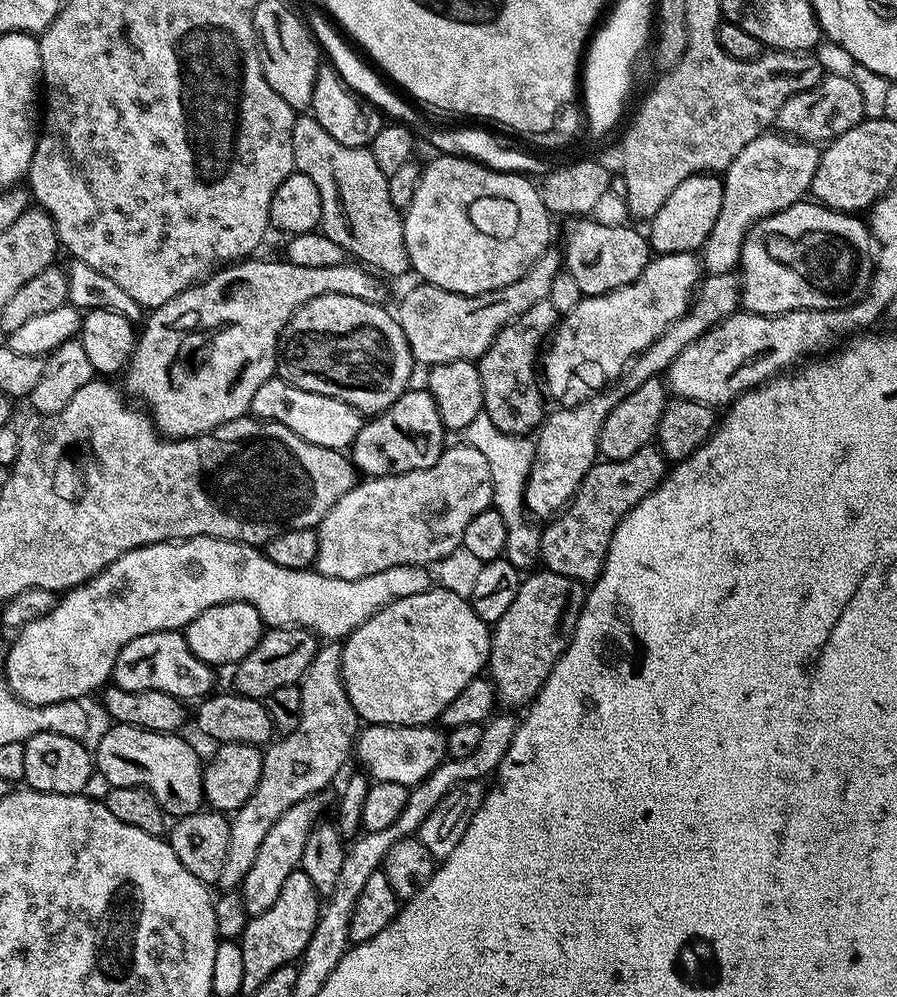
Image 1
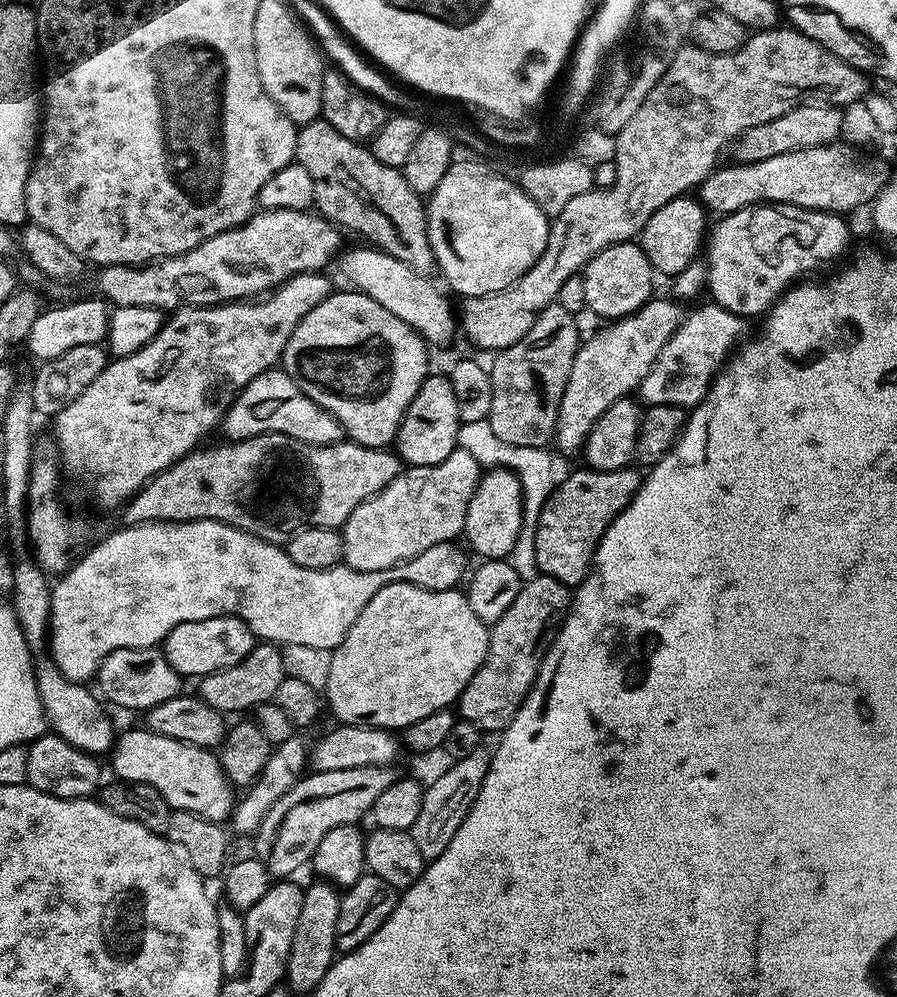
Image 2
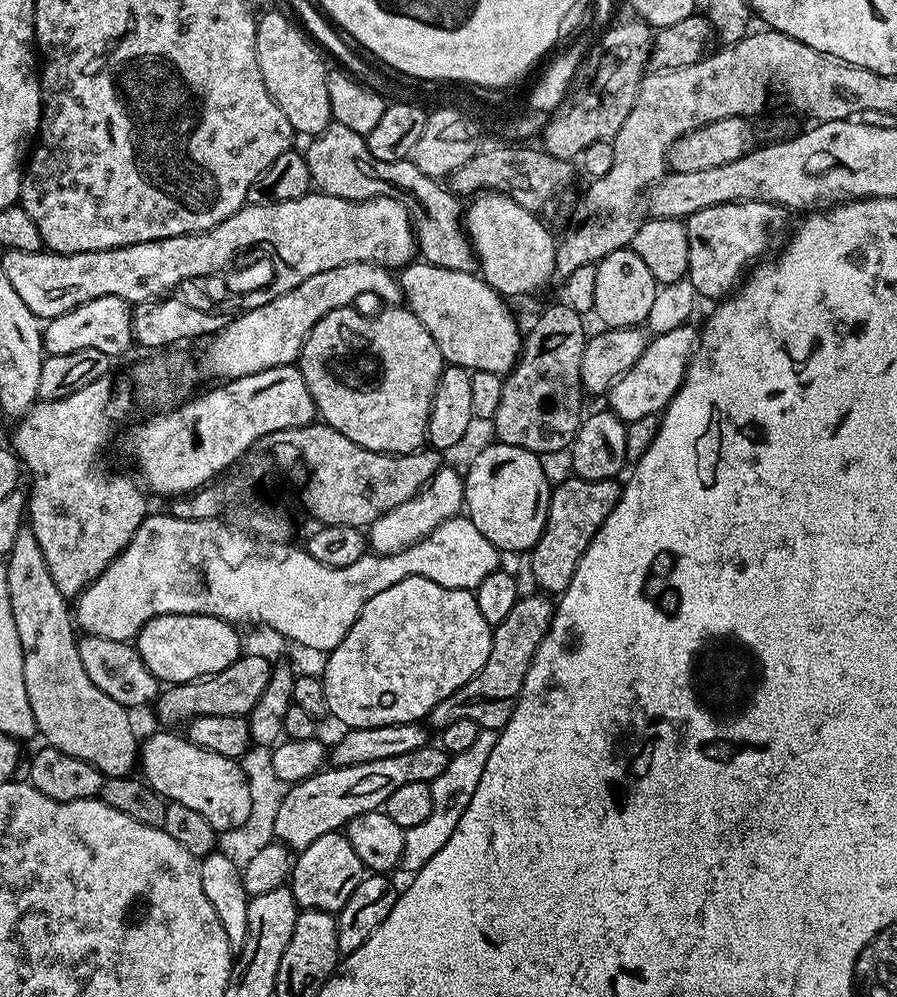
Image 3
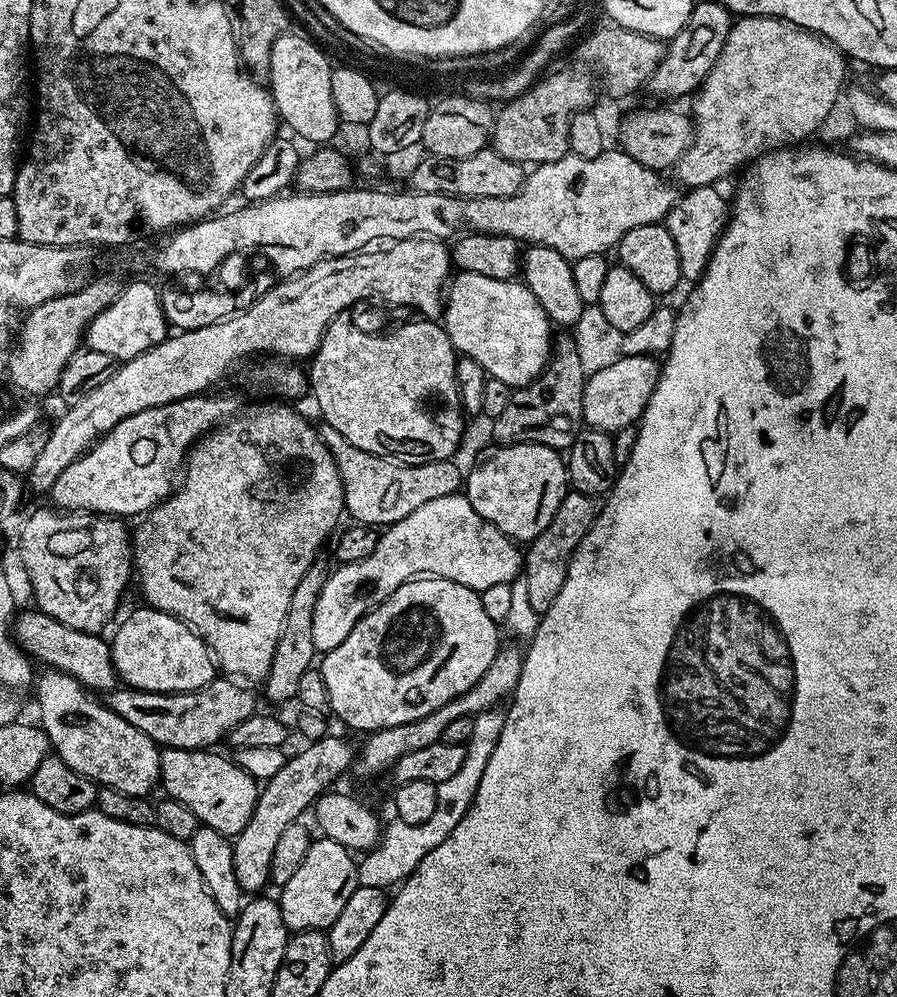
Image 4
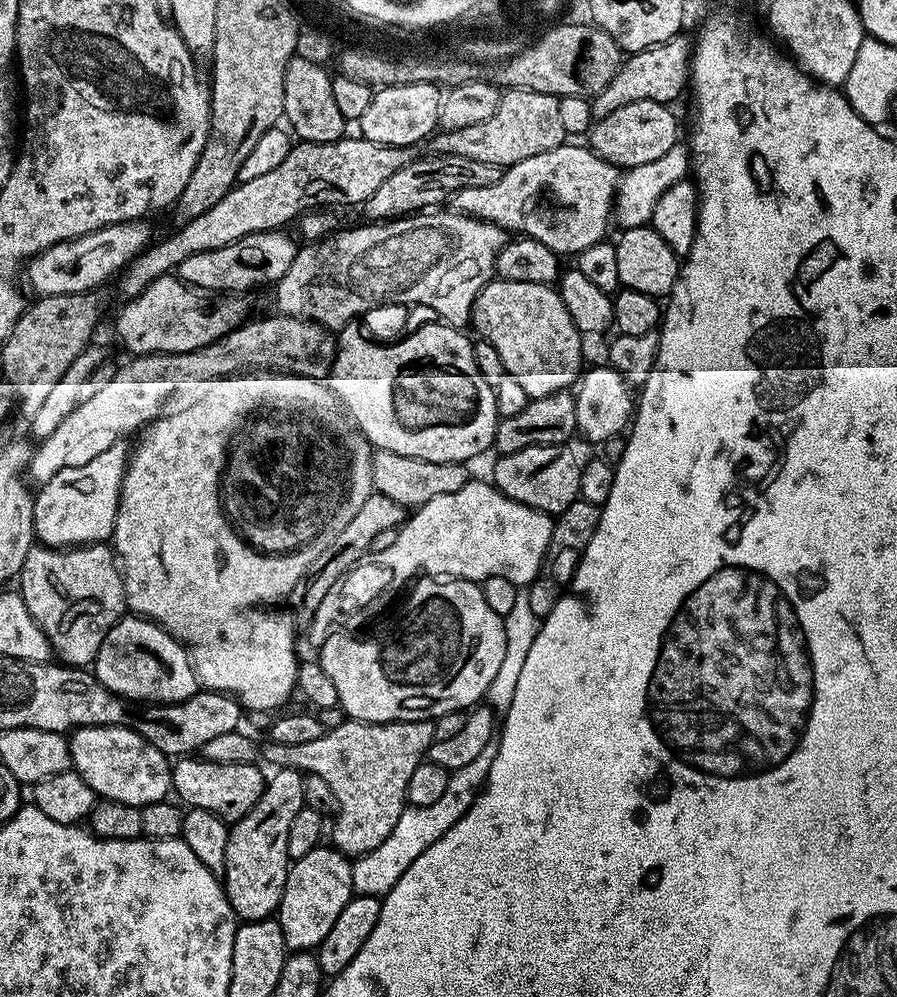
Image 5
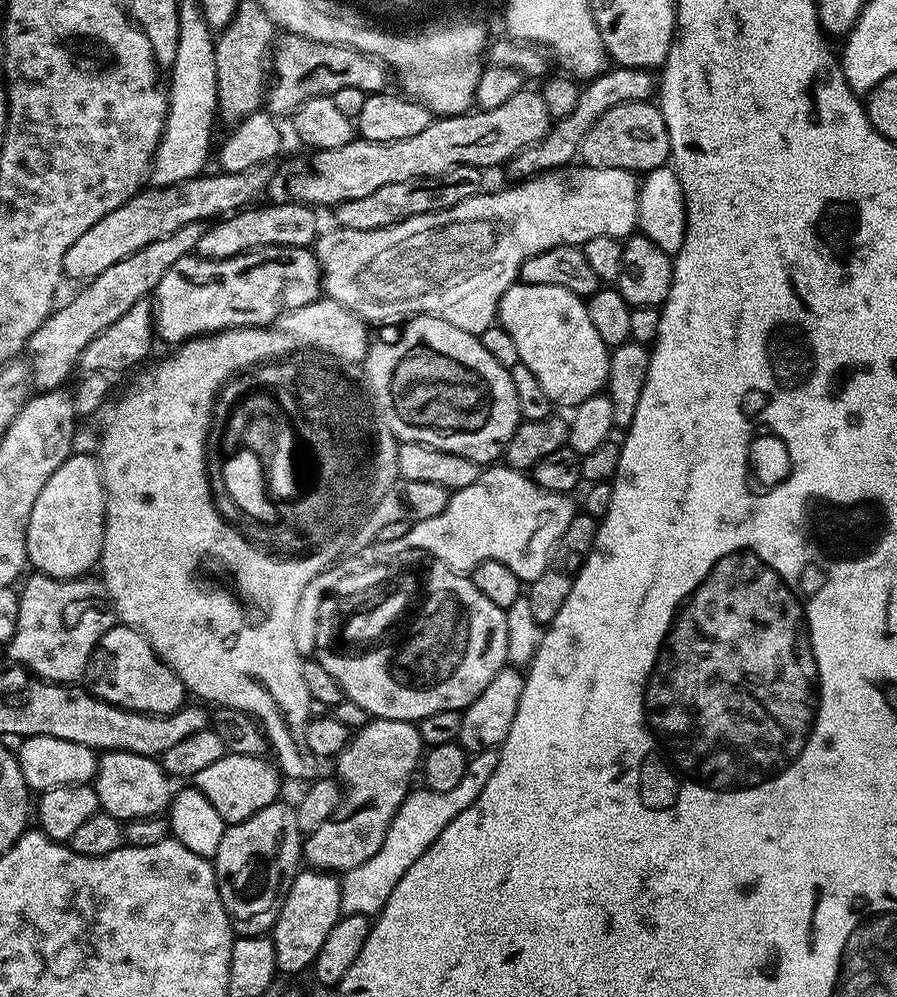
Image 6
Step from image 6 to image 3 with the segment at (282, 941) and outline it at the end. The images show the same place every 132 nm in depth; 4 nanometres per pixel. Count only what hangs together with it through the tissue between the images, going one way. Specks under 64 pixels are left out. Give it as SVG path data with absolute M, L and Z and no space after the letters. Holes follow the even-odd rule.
M343 831L322 834L322 838L314 838L310 846L302 849L292 865L290 887L296 899L296 907L300 910L309 908L339 914L342 906L346 906L350 894L358 890L365 875L362 858L354 854L354 846L350 846Z

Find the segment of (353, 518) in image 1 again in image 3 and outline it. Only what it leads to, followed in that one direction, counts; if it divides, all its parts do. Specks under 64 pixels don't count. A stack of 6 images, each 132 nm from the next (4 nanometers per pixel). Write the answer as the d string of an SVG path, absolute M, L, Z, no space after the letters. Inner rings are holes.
M442 466L430 478L430 482L414 498L394 506L382 518L378 518L367 529L366 539L371 551L377 556L389 556L414 546L419 540L428 540L432 531L452 516L461 515L464 505L464 477L448 466Z

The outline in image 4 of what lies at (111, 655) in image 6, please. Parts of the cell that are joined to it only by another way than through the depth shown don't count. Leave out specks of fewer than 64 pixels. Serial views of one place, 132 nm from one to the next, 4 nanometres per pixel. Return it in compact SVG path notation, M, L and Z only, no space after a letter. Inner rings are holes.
M139 606L110 636L116 675L127 687L143 692L193 692L218 676L218 665L208 645L189 624L157 608Z

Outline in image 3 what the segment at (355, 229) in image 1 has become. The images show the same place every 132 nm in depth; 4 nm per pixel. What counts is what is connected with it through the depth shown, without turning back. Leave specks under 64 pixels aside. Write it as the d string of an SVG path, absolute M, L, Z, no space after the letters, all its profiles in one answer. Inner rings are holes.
M335 122L329 124L328 129L319 136L311 137L307 143L308 152L303 153L303 158L308 163L313 185L319 191L347 200L372 200L376 196L389 196L408 211L423 263L442 266L446 270L477 271L476 254L462 223L461 197L445 187L437 177L422 174L422 170L413 166L411 159L382 162L374 158L365 137Z

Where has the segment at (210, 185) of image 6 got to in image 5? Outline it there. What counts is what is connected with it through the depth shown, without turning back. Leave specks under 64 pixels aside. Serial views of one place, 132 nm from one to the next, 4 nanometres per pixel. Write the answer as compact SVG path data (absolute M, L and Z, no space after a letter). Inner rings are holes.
M127 220L88 232L85 236L58 242L27 261L26 280L28 276L28 284L36 291L37 297L99 289L99 284L106 283L112 275L115 277L127 268L132 259L148 246L150 237L146 225L144 220Z

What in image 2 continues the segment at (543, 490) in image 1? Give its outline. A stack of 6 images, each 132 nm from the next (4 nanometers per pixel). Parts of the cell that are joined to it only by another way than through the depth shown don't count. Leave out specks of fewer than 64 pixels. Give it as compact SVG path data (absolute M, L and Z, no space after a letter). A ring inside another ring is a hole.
M675 298L647 300L637 312L605 323L592 337L585 339L574 354L574 366L570 366L570 378L562 394L562 406L558 406L558 422L554 437L557 453L572 456L583 449L590 430L614 402L631 397L646 378L650 366L658 358L662 346L670 342L674 330L685 318L686 308Z

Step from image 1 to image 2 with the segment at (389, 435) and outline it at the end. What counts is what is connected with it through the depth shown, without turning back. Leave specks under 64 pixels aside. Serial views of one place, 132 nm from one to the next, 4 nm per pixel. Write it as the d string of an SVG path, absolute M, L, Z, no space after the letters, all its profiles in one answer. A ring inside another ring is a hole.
M429 374L422 382L418 394L414 394L414 402L406 410L400 428L396 432L394 451L405 465L434 466L446 458L458 446L458 430L461 422L458 418L458 398L454 396L454 386L447 375Z

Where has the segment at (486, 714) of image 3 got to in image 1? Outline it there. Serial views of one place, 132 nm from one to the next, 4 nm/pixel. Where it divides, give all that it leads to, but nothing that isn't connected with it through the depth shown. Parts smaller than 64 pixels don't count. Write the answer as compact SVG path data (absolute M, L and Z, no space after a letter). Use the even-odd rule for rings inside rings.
M536 570L521 579L514 602L510 602L506 614L491 629L492 645L486 668L489 673L492 671L490 679L501 705L527 705L535 700L556 659L568 647L570 629L583 610L585 599L585 585L573 583L562 574Z

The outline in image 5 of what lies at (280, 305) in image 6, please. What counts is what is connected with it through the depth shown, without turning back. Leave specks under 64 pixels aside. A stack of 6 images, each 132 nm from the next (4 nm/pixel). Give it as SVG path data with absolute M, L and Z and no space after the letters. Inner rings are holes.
M169 274L150 282L142 294L131 297L116 316L116 336L132 356L158 356L161 352L193 352L212 344L227 332L233 332L249 319L248 304L240 294L213 294L185 284L179 275Z

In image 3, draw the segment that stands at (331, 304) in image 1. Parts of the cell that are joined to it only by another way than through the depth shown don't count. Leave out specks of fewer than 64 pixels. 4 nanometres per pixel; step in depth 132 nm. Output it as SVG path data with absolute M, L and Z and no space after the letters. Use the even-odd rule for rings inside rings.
M349 306L330 310L330 314L310 330L300 351L298 367L314 398L319 419L366 450L394 456L421 451L428 435L434 390L438 386L440 371L446 367L438 342L430 338L430 330L418 322L407 306L381 307L377 316L363 316L358 309Z

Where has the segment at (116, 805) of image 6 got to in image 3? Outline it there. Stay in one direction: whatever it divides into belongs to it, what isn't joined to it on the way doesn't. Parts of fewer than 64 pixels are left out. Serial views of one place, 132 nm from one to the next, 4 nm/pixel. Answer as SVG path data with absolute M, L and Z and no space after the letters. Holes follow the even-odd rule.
M25 526L18 530L6 563L10 610L14 614L14 626L18 630L18 642L24 655L22 678L26 682L26 698L30 698L30 710L34 710L37 733L41 737L44 735L48 739L45 741L51 747L62 750L62 754L70 754L74 758L82 758L82 762L90 762L90 766L94 766L106 778L129 775L138 764L138 736L136 740L132 720L128 717L131 716L129 709L114 702L110 694L102 694L102 690L98 690L98 686L90 682L90 674L86 674L86 666L82 666L78 632L74 627L69 597L64 596L58 586L54 586L54 578L50 578L50 566L46 566L46 558L42 558L38 538L34 538L31 527Z

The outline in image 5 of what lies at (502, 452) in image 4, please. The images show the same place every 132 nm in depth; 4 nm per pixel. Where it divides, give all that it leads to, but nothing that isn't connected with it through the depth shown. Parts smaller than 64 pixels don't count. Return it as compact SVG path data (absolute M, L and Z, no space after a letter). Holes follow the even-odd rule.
M569 445L527 447L526 450L500 456L494 466L492 482L511 500L557 516L580 495L582 464L570 449Z

